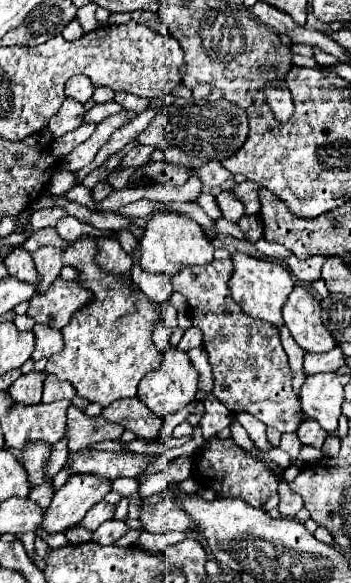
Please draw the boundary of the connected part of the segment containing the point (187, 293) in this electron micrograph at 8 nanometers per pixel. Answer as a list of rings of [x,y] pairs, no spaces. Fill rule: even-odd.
[[[217,249],[213,263],[183,269],[183,273],[171,277],[173,289],[179,291],[191,307],[193,325],[203,331],[203,349],[207,351],[215,375],[213,395],[229,411],[247,411],[281,433],[297,431],[303,411],[299,407],[299,397],[291,387],[291,369],[279,341],[279,331],[271,323],[255,321],[239,311],[229,289],[231,275],[231,253]]]

